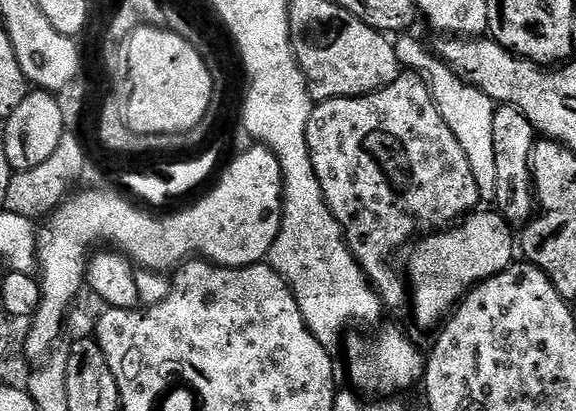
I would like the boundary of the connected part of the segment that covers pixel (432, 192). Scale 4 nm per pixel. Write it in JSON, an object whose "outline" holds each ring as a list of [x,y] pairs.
{"outline":[[[401,73],[389,85],[370,91],[368,95],[316,102],[307,126],[307,144],[329,209],[343,226],[349,249],[363,266],[380,304],[395,311],[406,308],[409,303],[408,284],[402,274],[395,275],[387,262],[403,246],[406,248],[412,241],[436,229],[452,226],[470,215],[481,203],[477,181],[473,181],[473,169],[469,169],[469,157],[465,157],[461,141],[453,137],[453,129],[445,125],[445,117],[441,117],[437,109],[426,78],[419,73]]]}

